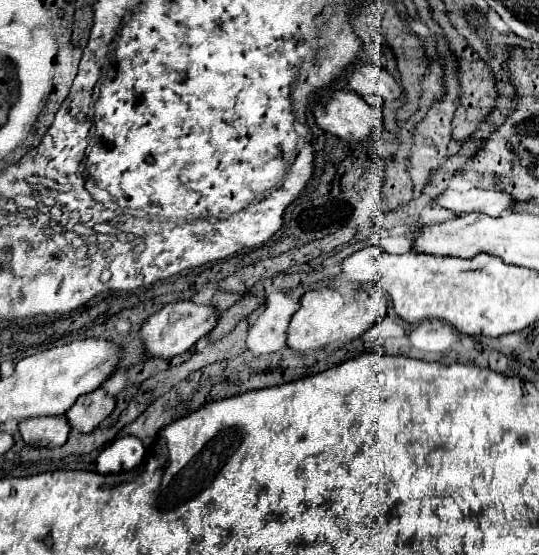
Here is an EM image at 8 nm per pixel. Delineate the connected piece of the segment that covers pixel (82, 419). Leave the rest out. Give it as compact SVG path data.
M95 389L89 395L81 395L73 407L65 413L69 419L69 425L83 431L91 433L115 407L115 397L107 395L103 389Z

